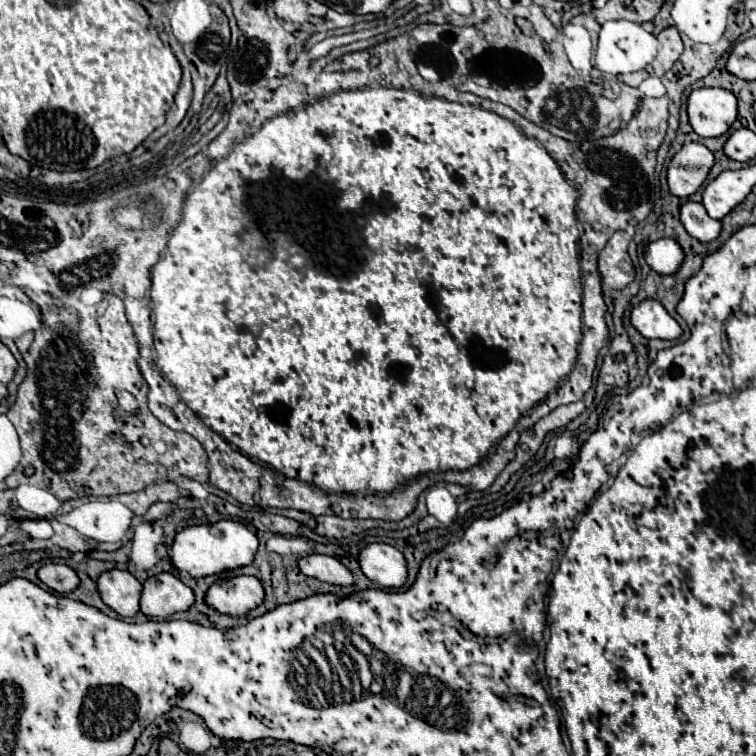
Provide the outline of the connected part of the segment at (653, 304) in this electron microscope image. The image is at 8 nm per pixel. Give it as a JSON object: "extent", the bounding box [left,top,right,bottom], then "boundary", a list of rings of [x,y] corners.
{"extent":[631,298,681,340],"boundary":[[[655,298],[643,300],[631,312],[631,324],[645,338],[661,338],[661,340],[677,340],[681,336],[681,326],[669,316],[663,304]]]}

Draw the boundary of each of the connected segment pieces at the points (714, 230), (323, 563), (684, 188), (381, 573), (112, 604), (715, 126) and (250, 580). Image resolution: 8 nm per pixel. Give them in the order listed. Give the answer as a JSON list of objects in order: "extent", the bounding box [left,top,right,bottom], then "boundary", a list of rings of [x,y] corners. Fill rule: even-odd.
[{"extent":[681,202,721,242],"boundary":[[[685,202],[681,206],[681,222],[685,230],[697,238],[699,242],[711,242],[721,232],[721,222],[709,218],[705,206],[701,202]]]},{"extent":[299,554,355,586],"boundary":[[[323,554],[305,556],[299,560],[299,568],[305,576],[317,578],[321,582],[329,582],[337,586],[353,586],[355,582],[351,570],[333,556],[323,556]]]},{"extent":[667,142,713,198],"boundary":[[[699,142],[683,144],[683,148],[673,156],[667,168],[671,194],[675,194],[677,198],[689,198],[691,194],[695,194],[713,168],[713,162],[713,152],[707,146]]]},{"extent":[359,544,407,588],"boundary":[[[369,544],[361,550],[359,566],[363,574],[381,588],[401,588],[407,580],[407,560],[391,544]]]},{"extent":[97,570,143,616],"boundary":[[[109,570],[101,574],[97,582],[103,602],[119,616],[135,616],[139,612],[139,600],[143,584],[127,570]]]},{"extent":[687,88,737,136],"boundary":[[[697,88],[689,96],[687,114],[699,136],[721,136],[737,118],[737,98],[725,88]]]},{"extent":[205,576,265,616],"boundary":[[[235,576],[231,580],[217,580],[205,596],[205,602],[217,612],[229,616],[245,616],[249,610],[263,604],[265,590],[255,576]]]}]

